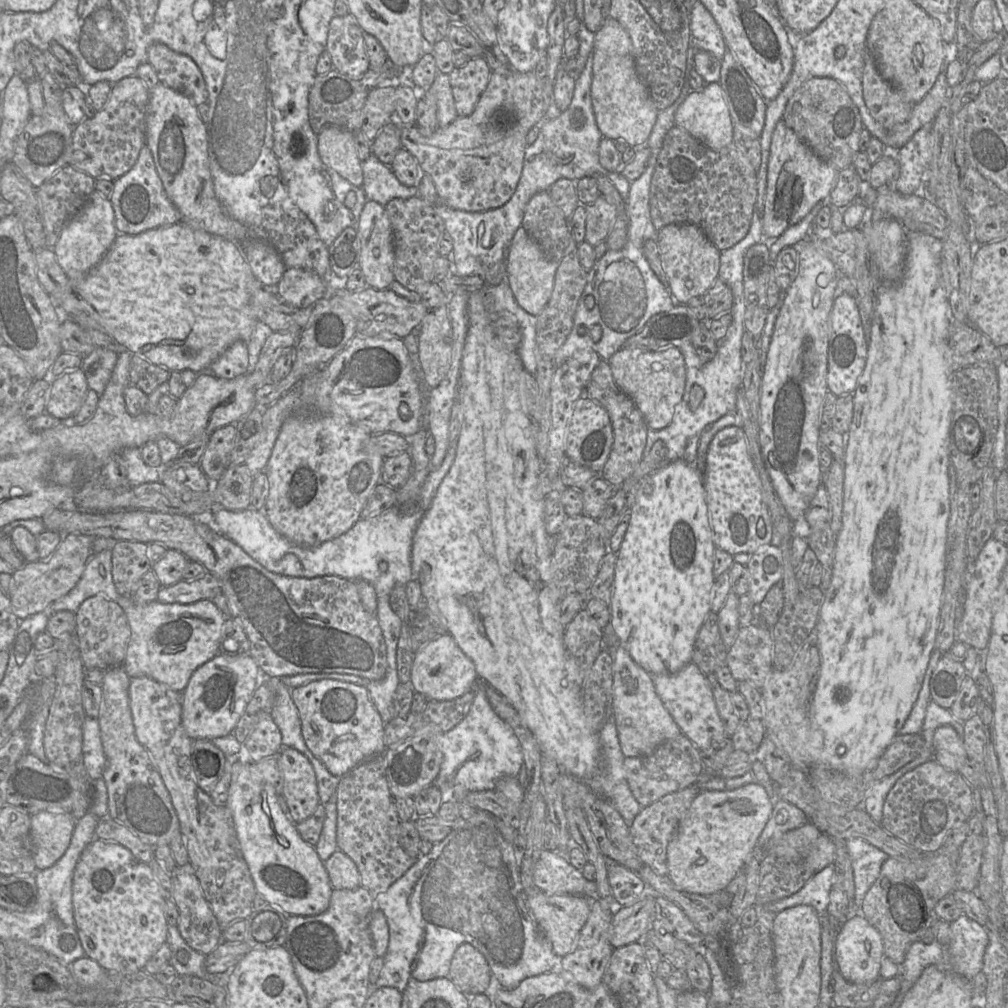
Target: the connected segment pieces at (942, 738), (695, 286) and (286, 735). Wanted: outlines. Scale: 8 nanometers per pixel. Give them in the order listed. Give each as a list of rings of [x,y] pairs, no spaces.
[[[949,725],[938,727],[933,736],[934,759],[944,768],[957,772],[967,757],[963,740]]]
[[[669,224],[658,231],[661,261],[668,278],[668,289],[677,304],[686,305],[694,297],[704,296],[718,278],[720,251],[693,224]]]
[[[281,677],[264,678],[274,692],[271,716],[280,730],[282,747],[292,747],[305,756],[315,757],[303,739],[298,710],[291,698],[291,688],[281,681]]]

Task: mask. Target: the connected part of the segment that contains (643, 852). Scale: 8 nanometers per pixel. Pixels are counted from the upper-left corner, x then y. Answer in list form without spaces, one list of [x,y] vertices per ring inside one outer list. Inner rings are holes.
[[[693,784],[682,790],[666,794],[649,806],[642,807],[629,826],[630,835],[642,862],[659,875],[668,875],[668,845],[675,836],[683,816],[699,792],[699,786]]]

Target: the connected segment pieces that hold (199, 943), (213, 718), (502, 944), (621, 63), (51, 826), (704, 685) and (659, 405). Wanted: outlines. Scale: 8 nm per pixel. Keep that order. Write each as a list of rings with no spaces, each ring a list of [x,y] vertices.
[[[189,863],[176,866],[170,874],[173,885],[173,900],[179,911],[177,928],[185,942],[203,955],[210,954],[222,941],[223,928],[218,923],[206,901],[199,880]]]
[[[218,653],[214,658],[198,667],[181,693],[182,725],[187,735],[192,740],[199,738],[212,740],[231,734],[261,680],[261,671],[249,654],[226,656]]]
[[[480,824],[467,829],[452,829],[445,839],[433,843],[429,853],[418,857],[416,862],[402,877],[394,882],[385,892],[377,896],[375,908],[380,909],[386,916],[389,926],[389,943],[379,979],[374,986],[370,986],[370,992],[380,987],[392,987],[402,993],[410,980],[430,981],[436,978],[449,977],[453,955],[463,943],[471,944],[483,954],[492,974],[498,979],[503,988],[507,990],[517,988],[528,977],[538,976],[547,972],[562,973],[561,958],[554,953],[550,941],[543,934],[527,907],[527,895],[522,886],[518,867],[517,849],[503,838],[495,825]]]
[[[613,18],[606,19],[595,34],[591,100],[595,121],[603,138],[613,141],[622,138],[635,148],[647,144],[659,111],[636,72],[630,36]]]
[[[44,810],[31,815],[31,837],[36,870],[51,867],[64,855],[77,821],[63,812]]]
[[[690,662],[674,674],[652,675],[655,691],[675,723],[698,750],[710,747],[713,741],[727,736],[714,701],[712,686],[698,666]]]
[[[667,347],[658,351],[621,348],[608,363],[616,385],[634,401],[648,428],[661,430],[669,426],[686,384],[686,366],[679,348]]]

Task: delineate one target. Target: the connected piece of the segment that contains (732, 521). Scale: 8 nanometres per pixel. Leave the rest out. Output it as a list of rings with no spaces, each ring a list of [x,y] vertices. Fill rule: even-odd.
[[[729,426],[716,433],[701,474],[716,548],[731,555],[754,554],[773,543],[773,524],[763,499],[760,475],[741,427]]]

